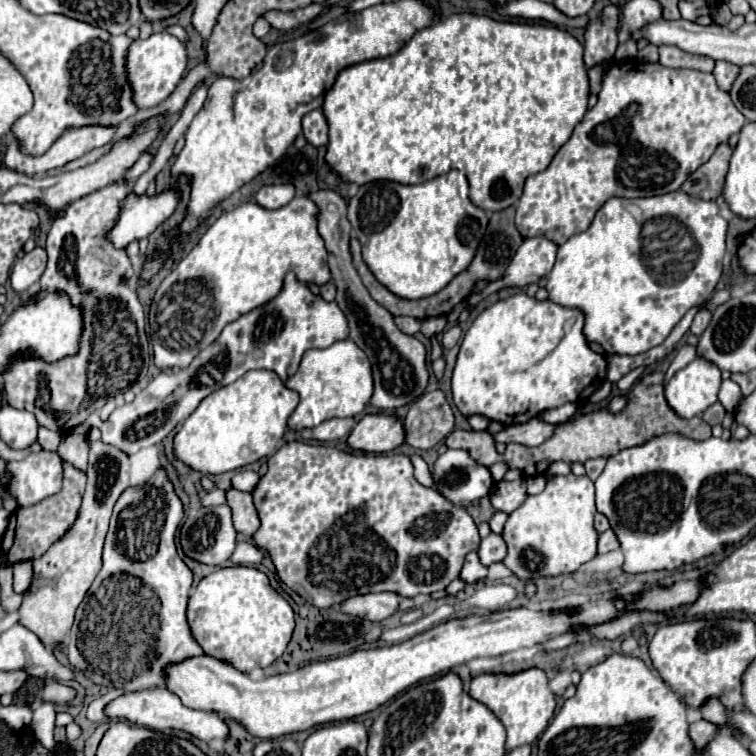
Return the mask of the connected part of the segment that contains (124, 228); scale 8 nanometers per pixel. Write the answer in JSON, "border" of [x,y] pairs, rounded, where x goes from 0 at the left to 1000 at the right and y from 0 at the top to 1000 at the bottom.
{"border":[[[217,253],[206,261],[172,258],[159,269],[161,282],[153,300],[146,306],[151,327],[169,327],[172,319],[196,313],[217,290],[222,290],[235,271],[233,253]]]}

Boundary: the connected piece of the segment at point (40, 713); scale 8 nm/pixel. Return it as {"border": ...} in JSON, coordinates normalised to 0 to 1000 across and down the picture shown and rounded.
{"border":[[[56,933],[56,938],[50,938],[45,943],[45,951],[42,951],[42,962],[45,962],[45,970],[48,975],[53,978],[53,983],[61,988],[61,991],[71,991],[74,980],[71,979],[71,951],[69,951],[69,943],[74,946],[74,938],[69,940],[71,935],[61,935]]]}

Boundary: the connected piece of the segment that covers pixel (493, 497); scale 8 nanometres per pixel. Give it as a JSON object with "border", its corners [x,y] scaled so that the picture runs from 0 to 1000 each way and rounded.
{"border":[[[693,634],[677,636],[677,639],[675,636],[661,636],[661,639],[656,639],[656,644],[648,652],[648,663],[659,676],[677,679],[680,673],[685,673],[693,665],[696,655],[698,652],[696,652]]]}

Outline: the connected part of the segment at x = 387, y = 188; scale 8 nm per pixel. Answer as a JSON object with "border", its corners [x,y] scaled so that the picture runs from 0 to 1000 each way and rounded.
{"border":[[[603,224],[556,245],[532,245],[521,239],[479,245],[460,266],[460,290],[466,292],[466,303],[479,324],[479,340],[495,366],[532,396],[561,396],[585,385],[606,361],[619,356],[646,300],[646,284],[619,263],[616,231]]]}

